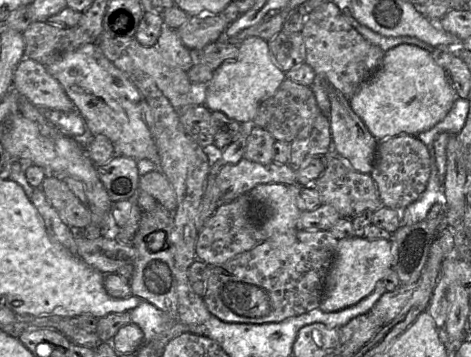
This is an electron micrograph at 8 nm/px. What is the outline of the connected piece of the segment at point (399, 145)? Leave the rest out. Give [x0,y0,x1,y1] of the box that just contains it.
[372,135,431,211]

